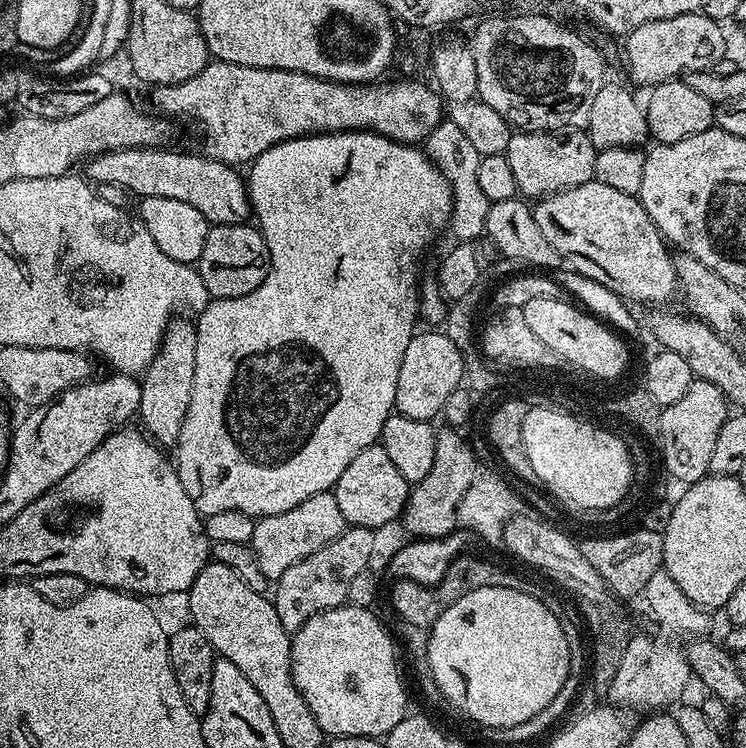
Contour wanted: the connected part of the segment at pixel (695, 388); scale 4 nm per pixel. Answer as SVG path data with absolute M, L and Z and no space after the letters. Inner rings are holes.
M699 378L693 379L690 390L686 390L686 394L682 394L682 398L678 398L678 402L660 409L660 431L658 433L660 456L664 459L665 470L674 479L681 480L681 482L676 482L684 486L697 484L703 476L709 475L710 457L714 455L718 434L721 433L724 423L728 421L729 415L730 401L724 392L718 390L718 386L714 386L714 382L706 382Z

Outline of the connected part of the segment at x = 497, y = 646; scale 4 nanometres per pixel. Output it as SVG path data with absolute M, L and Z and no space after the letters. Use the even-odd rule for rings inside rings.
M486 586L485 588L475 588L462 598L458 598L453 605L442 612L441 617L430 627L428 633L429 648L428 658L430 668L433 671L434 682L441 690L443 699L449 704L452 703L464 716L469 716L476 724L485 724L485 729L491 730L496 727L518 726L525 723L528 719L534 718L540 711L544 710L550 702L554 700L562 690L571 670L571 647L569 633L561 624L561 617L555 616L538 598L520 590L504 589L498 586Z

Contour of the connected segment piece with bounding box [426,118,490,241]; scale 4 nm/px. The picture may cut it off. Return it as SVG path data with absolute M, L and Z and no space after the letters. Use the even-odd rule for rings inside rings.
M449 118L441 119L437 128L429 134L426 141L426 151L432 163L440 169L440 173L448 180L452 191L452 218L450 232L456 235L457 241L479 240L484 236L486 216L490 201L478 187L478 162L480 155L474 146L470 146L470 138L466 138L463 127Z

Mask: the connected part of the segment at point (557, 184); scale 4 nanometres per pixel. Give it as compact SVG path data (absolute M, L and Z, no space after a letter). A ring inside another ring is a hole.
M516 130L510 138L506 155L514 173L517 193L524 198L543 198L567 188L582 186L593 179L597 151L584 130L568 130L563 134Z

